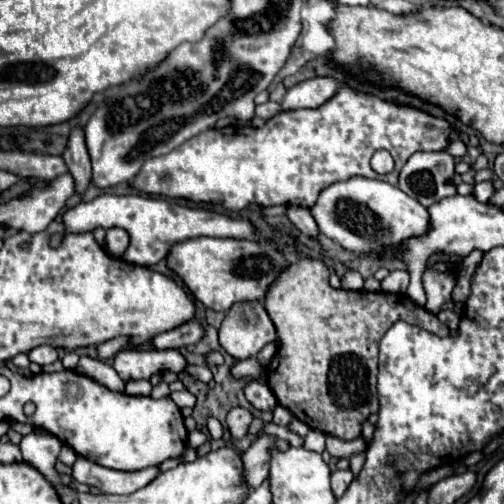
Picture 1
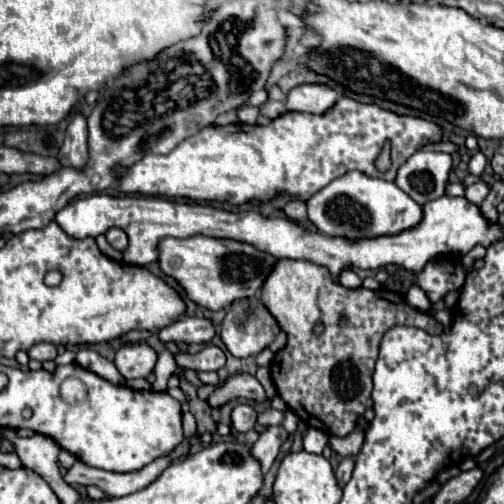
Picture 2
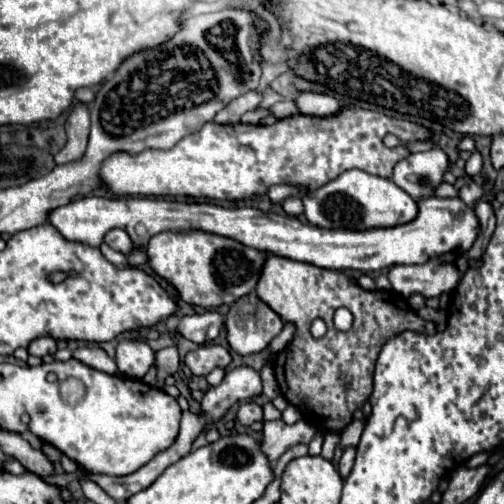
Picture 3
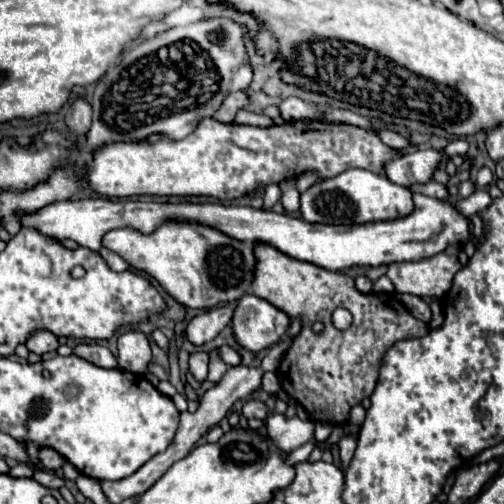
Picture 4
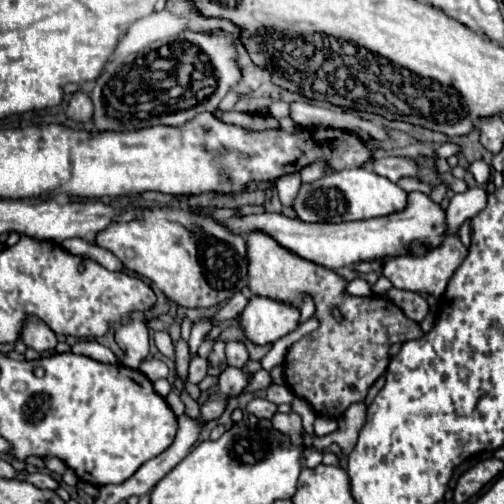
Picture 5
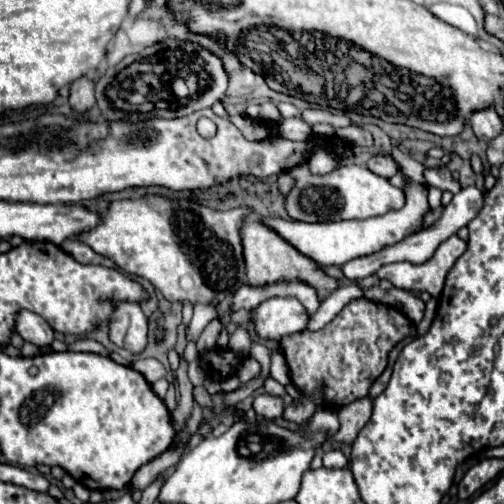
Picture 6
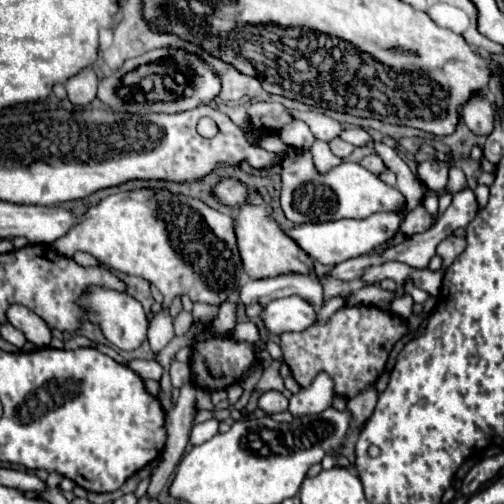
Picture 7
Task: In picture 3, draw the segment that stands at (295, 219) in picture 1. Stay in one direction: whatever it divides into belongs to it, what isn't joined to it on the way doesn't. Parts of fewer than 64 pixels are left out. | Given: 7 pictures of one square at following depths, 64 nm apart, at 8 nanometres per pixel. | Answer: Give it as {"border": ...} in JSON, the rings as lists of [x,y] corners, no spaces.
{"border":[[[288,196],[288,198],[282,202],[282,208],[284,208],[284,212],[290,214],[290,216],[300,216],[300,214],[304,212],[302,200],[300,200],[298,196]]]}

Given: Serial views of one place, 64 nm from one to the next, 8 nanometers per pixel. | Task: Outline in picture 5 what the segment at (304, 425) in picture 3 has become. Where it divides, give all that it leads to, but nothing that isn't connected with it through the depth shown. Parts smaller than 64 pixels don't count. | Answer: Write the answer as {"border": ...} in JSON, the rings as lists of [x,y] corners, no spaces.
{"border":[[[278,412],[272,418],[272,426],[278,428],[280,432],[288,434],[296,446],[302,444],[302,418],[300,418],[300,414],[296,414],[296,412],[288,412],[288,414]]]}

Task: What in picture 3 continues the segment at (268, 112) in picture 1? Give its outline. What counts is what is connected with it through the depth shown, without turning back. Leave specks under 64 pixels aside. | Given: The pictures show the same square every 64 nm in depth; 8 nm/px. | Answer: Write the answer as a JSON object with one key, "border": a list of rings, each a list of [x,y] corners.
{"border":[[[282,100],[278,104],[272,106],[272,112],[276,118],[288,118],[288,116],[296,116],[300,114],[300,110],[296,108],[296,102],[294,100]]]}

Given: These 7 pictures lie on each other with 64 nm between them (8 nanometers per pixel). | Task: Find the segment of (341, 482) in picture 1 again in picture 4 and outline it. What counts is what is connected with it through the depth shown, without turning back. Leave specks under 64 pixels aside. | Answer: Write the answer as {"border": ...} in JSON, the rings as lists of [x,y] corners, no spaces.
{"border":[[[344,434],[338,440],[338,446],[340,446],[340,460],[342,460],[342,466],[346,470],[350,460],[352,460],[352,456],[354,456],[354,450],[356,450],[356,438],[352,434]]]}

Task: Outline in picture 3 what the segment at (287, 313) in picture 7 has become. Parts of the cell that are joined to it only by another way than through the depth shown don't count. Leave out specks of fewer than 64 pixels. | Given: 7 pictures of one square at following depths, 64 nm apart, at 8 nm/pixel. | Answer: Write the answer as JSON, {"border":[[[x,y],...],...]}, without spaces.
{"border":[[[256,294],[236,300],[226,314],[228,344],[238,354],[262,352],[284,328],[284,320]]]}

